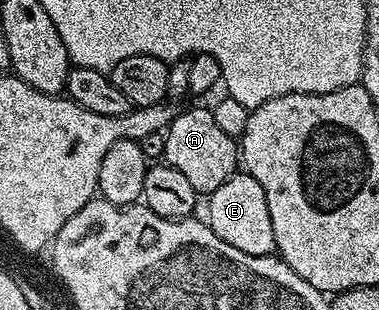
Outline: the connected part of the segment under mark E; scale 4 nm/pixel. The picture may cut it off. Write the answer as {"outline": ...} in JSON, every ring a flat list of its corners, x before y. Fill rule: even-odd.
{"outline":[[238,171,219,190,208,193,209,216,207,223,209,228,227,246,235,246,235,250,243,250,243,254,252,256,274,255,277,243,275,242,275,230,271,230,271,210,267,210,267,198,263,195,263,186,255,182,255,178,248,172]]}

